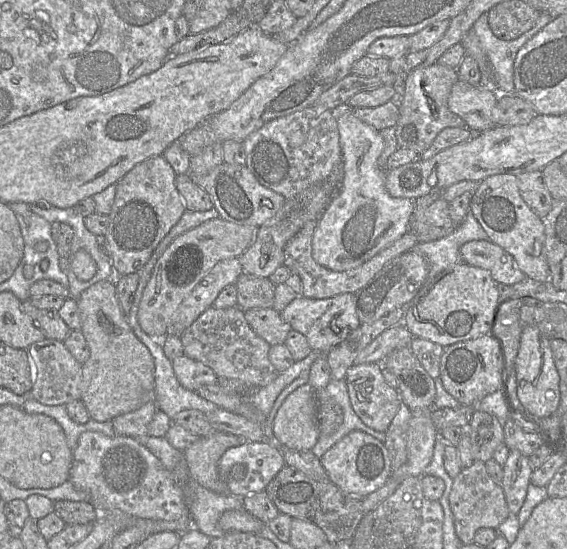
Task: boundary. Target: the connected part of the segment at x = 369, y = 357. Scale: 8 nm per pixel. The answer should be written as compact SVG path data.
M402 324L386 329L355 358L353 364L379 363L395 348L410 346L414 336Z

